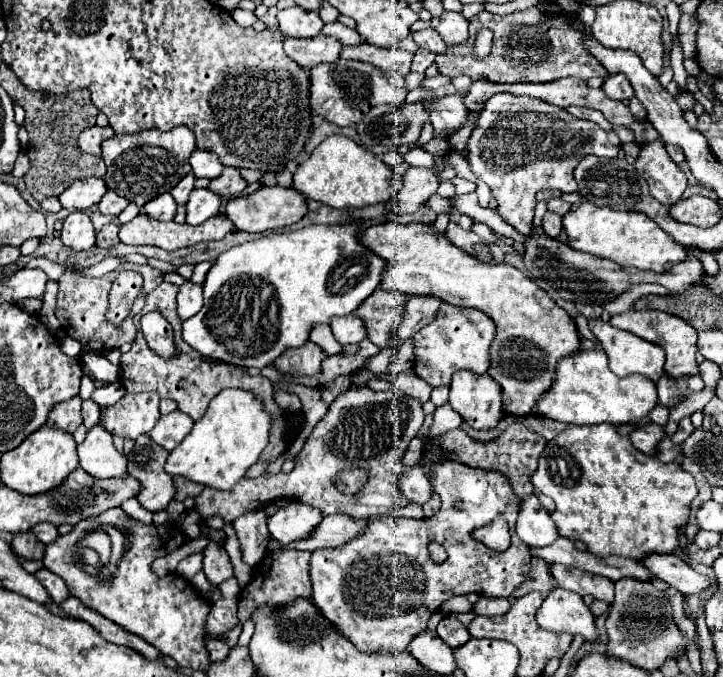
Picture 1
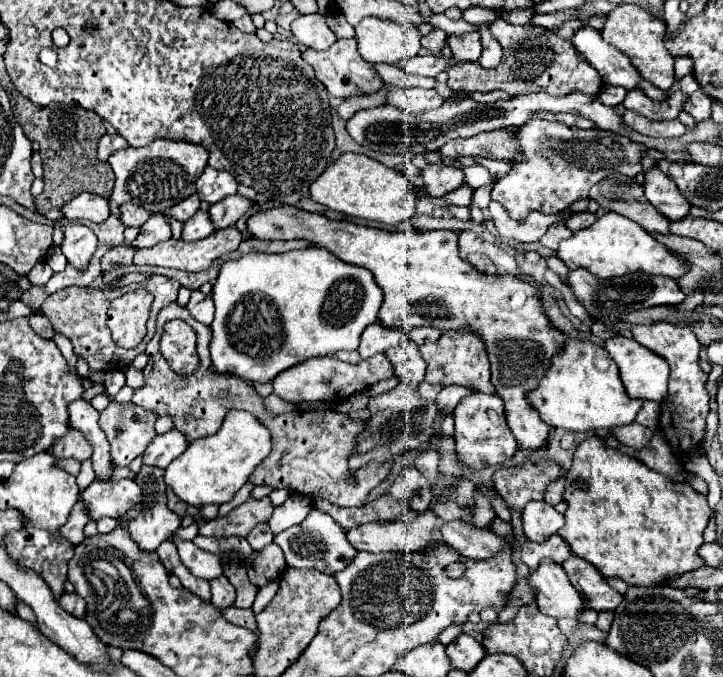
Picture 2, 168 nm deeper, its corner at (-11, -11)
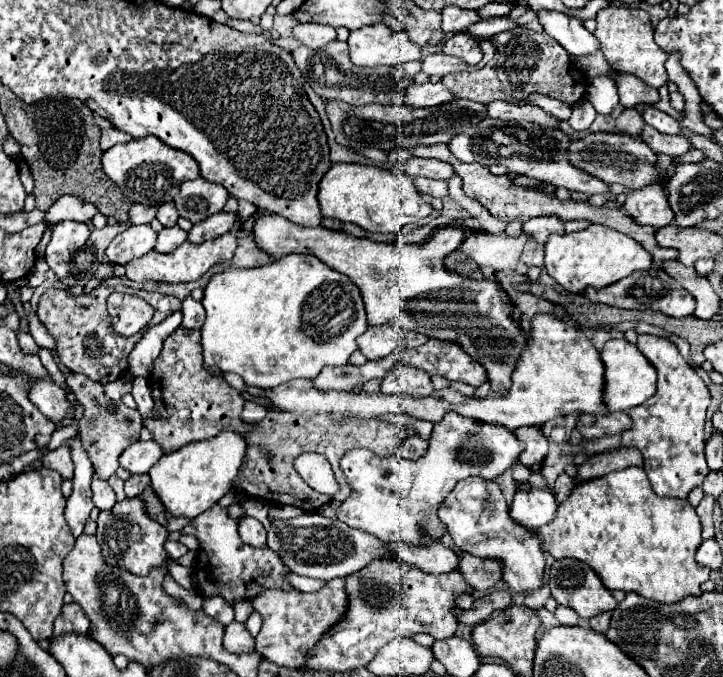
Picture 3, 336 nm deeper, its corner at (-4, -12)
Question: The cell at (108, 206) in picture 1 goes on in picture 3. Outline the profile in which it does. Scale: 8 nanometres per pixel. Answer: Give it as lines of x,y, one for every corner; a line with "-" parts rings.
134,204
130,208
130,224
150,224
156,214
156,208
144,206
144,204

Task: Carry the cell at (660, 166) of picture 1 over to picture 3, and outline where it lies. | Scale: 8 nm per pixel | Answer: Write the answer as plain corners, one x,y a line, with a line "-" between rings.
648,184
640,190
628,192
624,210
628,216
638,220
638,224
648,224
652,228
668,226
674,220
664,184

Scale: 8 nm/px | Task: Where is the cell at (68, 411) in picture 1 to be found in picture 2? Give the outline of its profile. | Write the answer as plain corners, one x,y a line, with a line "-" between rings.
69,429
67,435
63,435
63,439
59,439
53,447
51,453
57,459
75,459
79,463
83,463
85,459
91,457
91,445
85,441
85,437
79,431

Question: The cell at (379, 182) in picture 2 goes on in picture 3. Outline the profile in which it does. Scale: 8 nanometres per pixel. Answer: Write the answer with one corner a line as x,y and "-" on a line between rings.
346,162
332,164
332,168
324,174
318,184
318,204
322,216
330,216
340,222
352,222
364,230
384,234
396,232
402,226
418,222
420,218
432,214
432,206
416,192
408,176
394,174
378,166

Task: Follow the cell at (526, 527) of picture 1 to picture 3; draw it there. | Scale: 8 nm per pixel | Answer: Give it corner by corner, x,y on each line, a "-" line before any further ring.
532,488
532,492
518,490
510,508
510,516
524,528
536,530
554,520
556,508
558,502
554,500
550,490
538,490
538,488

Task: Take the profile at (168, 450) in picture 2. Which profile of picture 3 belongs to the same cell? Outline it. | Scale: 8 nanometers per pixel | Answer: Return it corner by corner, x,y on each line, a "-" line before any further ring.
148,440
148,442
136,442
136,444
130,444
122,456
120,456
120,464
130,470
132,474
148,474
148,470
164,456
164,448
154,442
154,440

